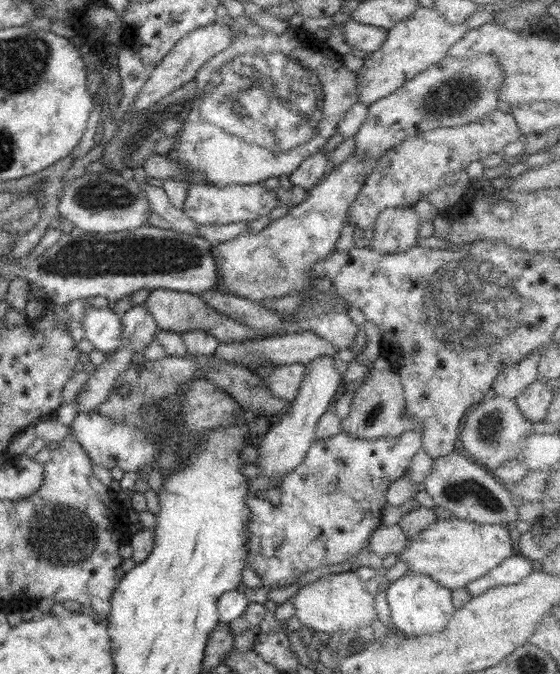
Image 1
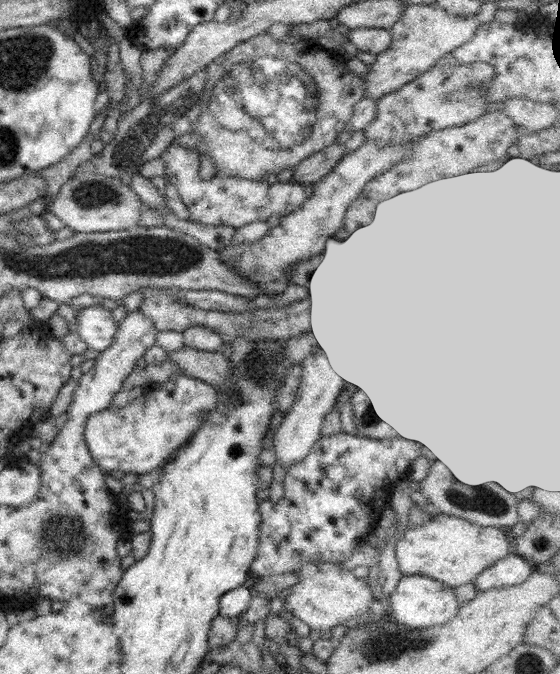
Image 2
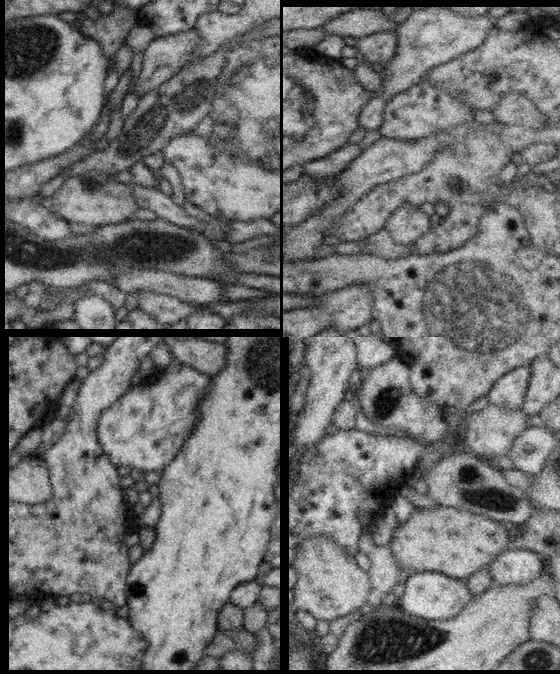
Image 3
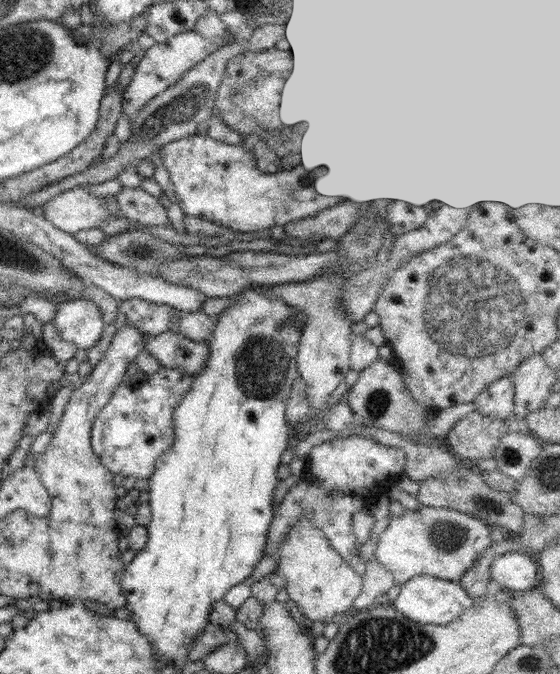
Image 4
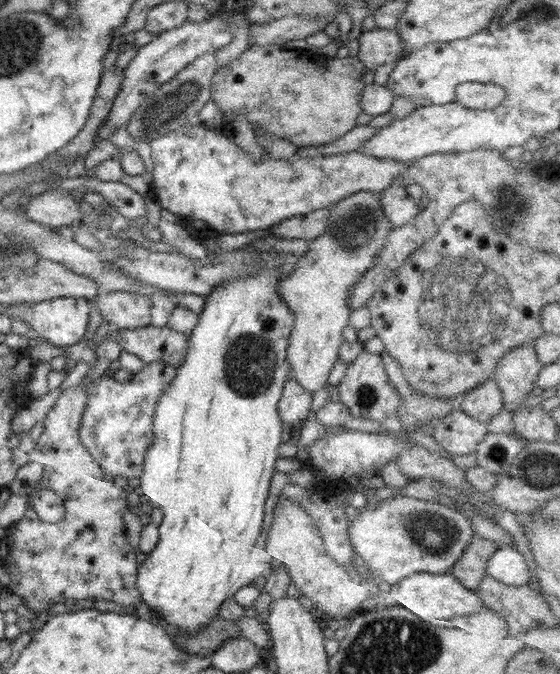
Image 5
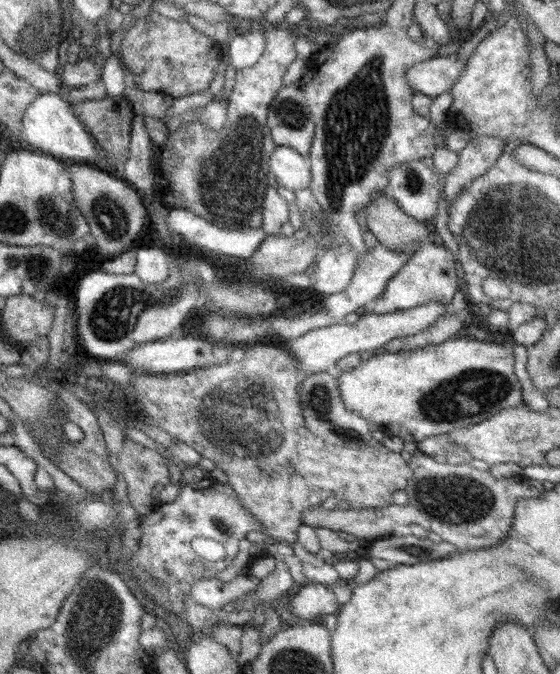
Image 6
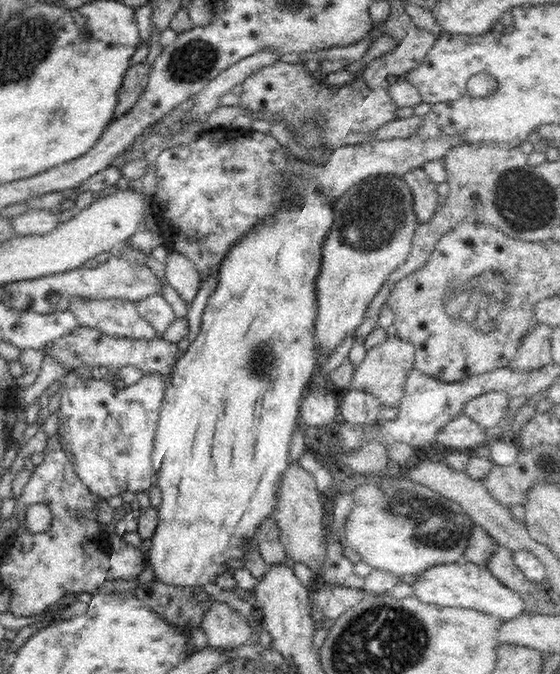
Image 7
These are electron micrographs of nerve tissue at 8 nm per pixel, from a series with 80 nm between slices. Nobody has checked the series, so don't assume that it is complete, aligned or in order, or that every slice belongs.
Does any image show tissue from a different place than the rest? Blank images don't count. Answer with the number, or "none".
6

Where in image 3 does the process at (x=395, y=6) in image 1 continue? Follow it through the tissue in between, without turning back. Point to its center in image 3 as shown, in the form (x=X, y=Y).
(x=361, y=22)

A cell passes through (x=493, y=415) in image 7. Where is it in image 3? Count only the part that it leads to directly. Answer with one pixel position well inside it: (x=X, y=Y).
(x=509, y=392)

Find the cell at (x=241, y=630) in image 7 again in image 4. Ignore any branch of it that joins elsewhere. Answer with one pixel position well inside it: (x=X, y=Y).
(x=229, y=660)

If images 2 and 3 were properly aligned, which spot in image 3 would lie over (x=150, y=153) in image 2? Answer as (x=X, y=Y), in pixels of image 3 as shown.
(x=155, y=145)

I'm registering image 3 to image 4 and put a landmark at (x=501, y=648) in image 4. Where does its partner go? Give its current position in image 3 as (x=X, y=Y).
(x=509, y=643)

